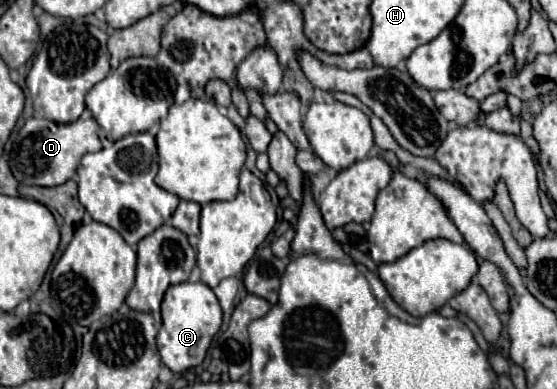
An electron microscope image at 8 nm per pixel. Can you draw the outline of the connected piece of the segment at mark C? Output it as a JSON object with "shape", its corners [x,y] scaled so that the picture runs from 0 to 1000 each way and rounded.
{"shape":[[[320,728],[305,733],[287,784],[291,830],[280,866],[291,933],[312,959],[327,959],[366,928],[381,866],[399,835],[399,794],[384,748],[366,728]]]}

